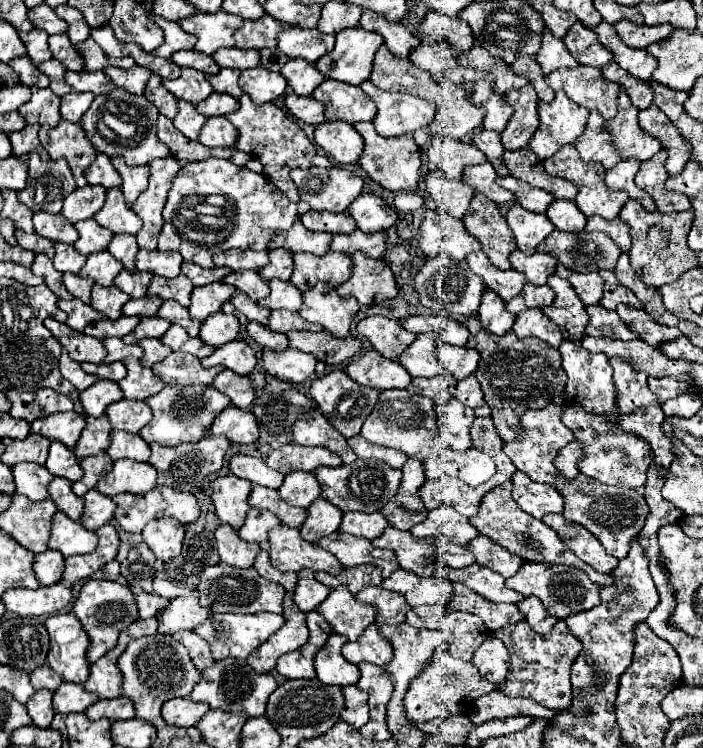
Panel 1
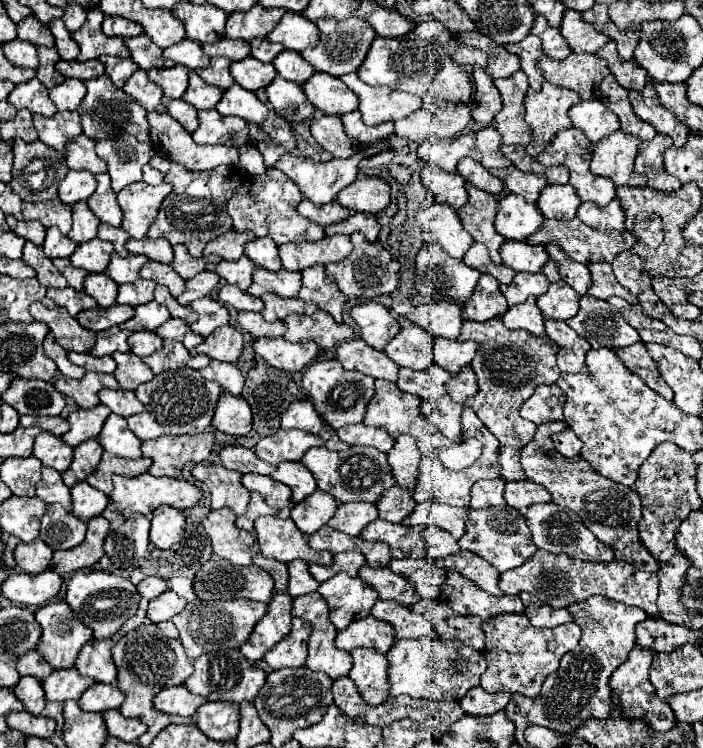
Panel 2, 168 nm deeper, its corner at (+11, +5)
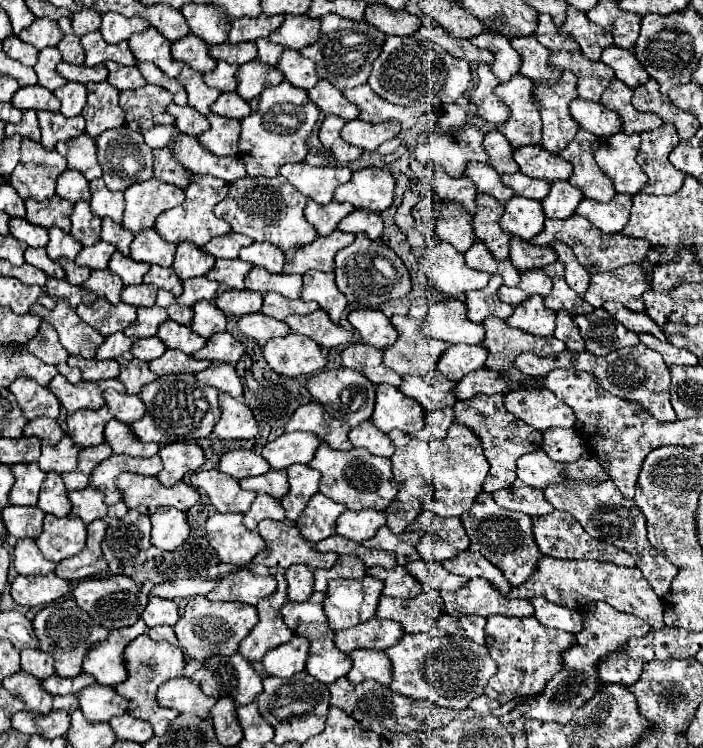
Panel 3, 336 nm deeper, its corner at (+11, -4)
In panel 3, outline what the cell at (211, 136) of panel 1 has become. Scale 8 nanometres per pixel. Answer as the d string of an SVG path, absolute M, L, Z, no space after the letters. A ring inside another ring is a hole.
M209 114L207 120L211 122L211 128L197 136L199 142L217 156L237 156L237 142L241 132L239 120L217 114Z

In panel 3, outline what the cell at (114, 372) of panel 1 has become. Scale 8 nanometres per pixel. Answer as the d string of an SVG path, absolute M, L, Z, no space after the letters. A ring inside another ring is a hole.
M69 356L69 366L79 366L83 372L83 380L107 380L119 376L119 364L117 360L97 360L97 358L81 358L81 356Z

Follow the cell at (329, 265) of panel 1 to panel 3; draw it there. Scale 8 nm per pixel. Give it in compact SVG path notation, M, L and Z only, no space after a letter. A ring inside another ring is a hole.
M333 230L329 236L317 236L313 244L285 252L285 274L305 274L309 270L333 272L335 254L355 240L353 234Z

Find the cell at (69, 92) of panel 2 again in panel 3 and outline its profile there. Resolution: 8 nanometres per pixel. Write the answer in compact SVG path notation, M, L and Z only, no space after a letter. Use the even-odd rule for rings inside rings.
M67 82L65 86L53 92L61 100L61 114L77 116L81 114L83 106L87 104L87 88L79 82Z

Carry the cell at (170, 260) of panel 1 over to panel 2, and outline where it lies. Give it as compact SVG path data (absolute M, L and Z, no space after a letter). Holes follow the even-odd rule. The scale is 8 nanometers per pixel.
M129 239L125 247L131 255L145 255L157 263L171 263L173 259L173 249L165 239Z

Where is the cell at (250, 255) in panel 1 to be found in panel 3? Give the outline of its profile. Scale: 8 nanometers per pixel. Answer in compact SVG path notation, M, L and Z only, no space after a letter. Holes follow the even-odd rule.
M229 232L225 236L219 236L219 238L213 238L209 240L203 250L213 254L215 258L237 258L239 256L239 250L249 246L253 240L249 240L247 236L241 236L241 234L235 234L235 232Z

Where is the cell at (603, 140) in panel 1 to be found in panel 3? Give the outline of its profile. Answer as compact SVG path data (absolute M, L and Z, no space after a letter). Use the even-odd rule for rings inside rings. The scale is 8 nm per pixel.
M575 98L571 102L571 116L581 128L589 130L595 136L617 134L621 132L623 126L623 120L615 110L603 106L601 102L591 102L581 98Z

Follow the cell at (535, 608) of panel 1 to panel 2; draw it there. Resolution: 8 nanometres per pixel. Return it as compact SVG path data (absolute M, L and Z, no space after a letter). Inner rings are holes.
M521 593L521 601L525 603L525 615L529 617L533 627L559 627L563 623L573 621L573 615L569 615L567 609L553 609L545 603L539 603L533 595Z

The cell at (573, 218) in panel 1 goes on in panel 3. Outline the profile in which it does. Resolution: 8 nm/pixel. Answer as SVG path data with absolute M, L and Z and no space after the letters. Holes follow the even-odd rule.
M557 180L551 184L551 192L543 198L541 204L543 204L547 218L565 220L575 212L581 198L583 198L583 192L577 186L565 182L565 180Z

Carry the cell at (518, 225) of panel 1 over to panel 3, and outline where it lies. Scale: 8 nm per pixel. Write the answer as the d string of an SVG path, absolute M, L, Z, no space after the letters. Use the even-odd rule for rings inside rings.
M513 196L503 206L505 206L505 214L501 218L503 230L523 240L531 240L533 236L537 236L543 230L545 214L543 214L539 200Z

